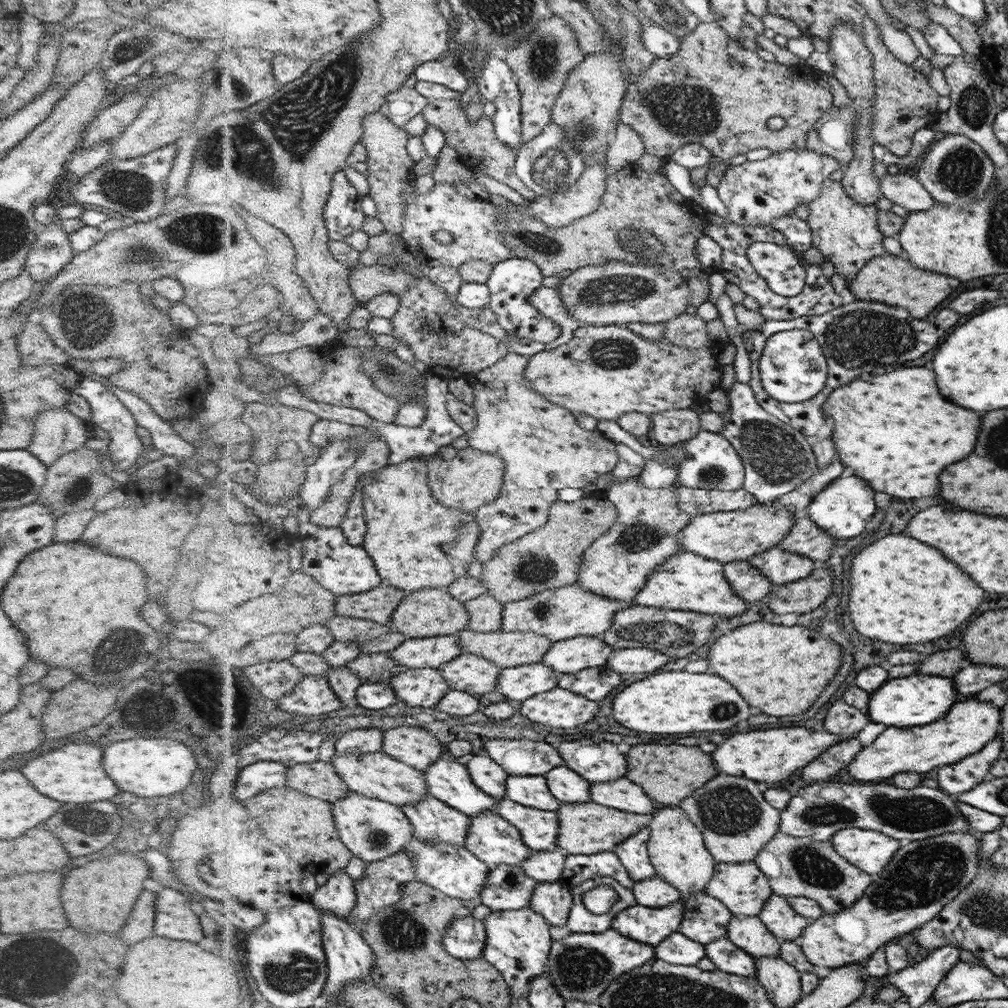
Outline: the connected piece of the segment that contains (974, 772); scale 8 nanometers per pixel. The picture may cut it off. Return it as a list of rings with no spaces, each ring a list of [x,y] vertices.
[[[998,736],[978,753],[954,764],[939,767],[934,785],[954,797],[974,789],[989,777],[989,770],[995,760],[1002,756],[1003,744],[1002,736]]]

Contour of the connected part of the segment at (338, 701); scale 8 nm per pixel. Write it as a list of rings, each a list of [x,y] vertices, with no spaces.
[[[328,675],[307,676],[295,689],[280,699],[284,705],[284,712],[312,717],[326,717],[334,710],[344,709],[345,702],[336,694],[332,688]]]

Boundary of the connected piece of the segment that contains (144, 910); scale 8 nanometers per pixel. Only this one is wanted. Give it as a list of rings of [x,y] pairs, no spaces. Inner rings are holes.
[[[143,889],[137,900],[138,902],[133,906],[132,918],[129,918],[130,924],[122,928],[122,938],[128,944],[136,944],[144,940],[154,930],[157,894]]]

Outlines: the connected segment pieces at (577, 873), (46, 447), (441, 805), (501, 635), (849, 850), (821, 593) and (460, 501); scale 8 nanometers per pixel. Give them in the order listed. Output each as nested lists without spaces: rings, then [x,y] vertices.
[[[614,850],[598,854],[568,855],[559,880],[566,887],[574,887],[586,880],[603,876],[612,876],[614,880],[628,889],[632,889],[636,884],[629,877],[628,868],[617,857]]]
[[[50,409],[36,417],[32,442],[27,449],[49,466],[66,452],[84,447],[87,440],[86,420],[68,409]]]
[[[432,793],[420,804],[406,804],[402,808],[414,823],[416,835],[428,842],[447,842],[465,846],[470,836],[470,816],[450,806]]]
[[[464,629],[459,636],[466,653],[488,659],[502,669],[540,663],[554,644],[549,638],[528,631],[506,632],[500,629],[483,633]]]
[[[852,828],[839,830],[830,842],[844,858],[873,877],[885,870],[901,848],[898,839],[882,831]]]
[[[818,565],[802,581],[773,586],[765,599],[768,608],[779,617],[813,612],[832,592],[832,576],[828,572],[827,565]]]
[[[468,447],[458,450],[458,455],[451,460],[443,460],[438,455],[430,457],[429,467],[429,483],[434,496],[446,506],[467,510],[472,515],[476,515],[479,508],[490,505],[502,492],[505,461],[497,454],[480,452]]]

